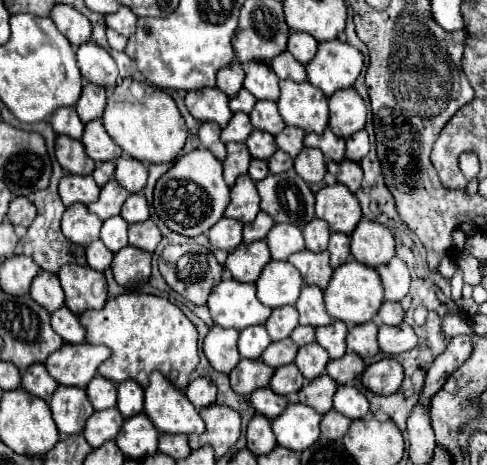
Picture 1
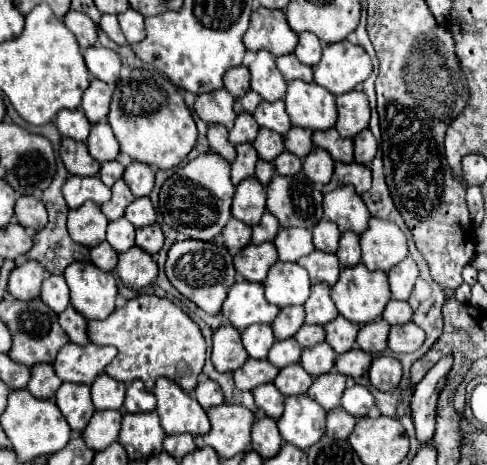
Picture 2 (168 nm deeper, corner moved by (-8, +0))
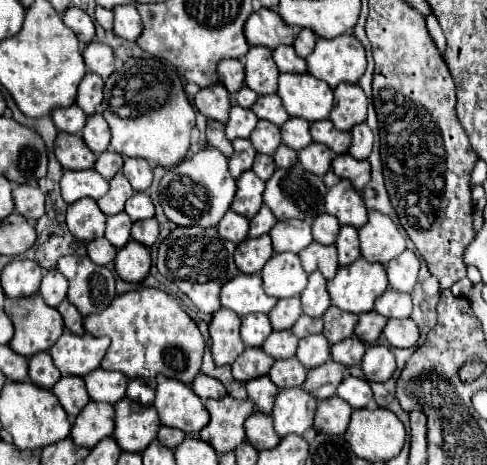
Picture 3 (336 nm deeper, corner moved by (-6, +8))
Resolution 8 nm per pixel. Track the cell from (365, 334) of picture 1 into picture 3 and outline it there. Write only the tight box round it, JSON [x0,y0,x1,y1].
[354,310,386,344]

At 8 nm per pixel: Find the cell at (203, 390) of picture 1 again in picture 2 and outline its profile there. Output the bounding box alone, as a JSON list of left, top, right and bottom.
[194,380,224,410]

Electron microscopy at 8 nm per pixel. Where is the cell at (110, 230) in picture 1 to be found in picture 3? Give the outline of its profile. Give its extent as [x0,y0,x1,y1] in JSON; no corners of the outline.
[106,212,132,248]

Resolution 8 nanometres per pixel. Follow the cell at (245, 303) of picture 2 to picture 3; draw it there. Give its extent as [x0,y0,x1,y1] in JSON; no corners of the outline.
[220,274,278,316]

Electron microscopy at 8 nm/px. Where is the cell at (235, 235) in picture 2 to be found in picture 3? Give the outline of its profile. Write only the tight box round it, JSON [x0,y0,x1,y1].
[218,210,248,244]

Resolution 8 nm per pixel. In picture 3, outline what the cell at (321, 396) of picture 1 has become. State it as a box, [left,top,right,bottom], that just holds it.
[302,360,346,400]

